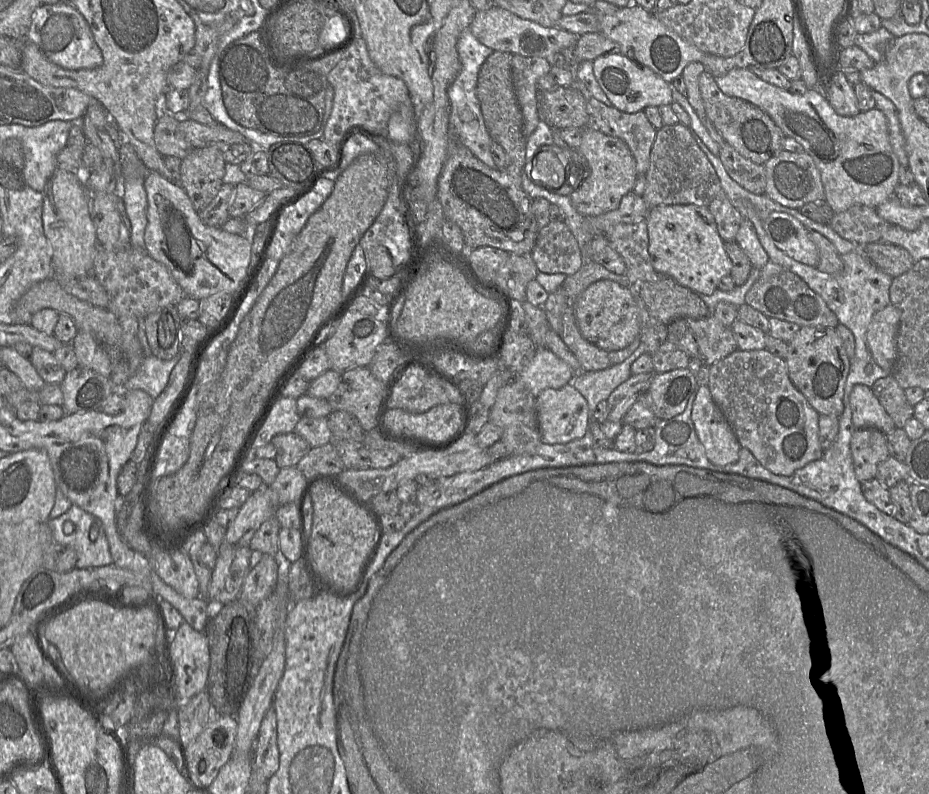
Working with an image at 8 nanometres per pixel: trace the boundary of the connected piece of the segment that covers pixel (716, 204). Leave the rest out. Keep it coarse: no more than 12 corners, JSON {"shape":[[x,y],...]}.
{"shape":[[720,191],[707,208],[723,241],[735,241],[744,218]]}

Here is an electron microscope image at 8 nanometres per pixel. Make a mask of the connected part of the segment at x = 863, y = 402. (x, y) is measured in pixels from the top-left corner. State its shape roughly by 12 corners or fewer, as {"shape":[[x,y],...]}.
{"shape":[[854,386],[849,395],[856,430],[896,428],[872,389]]}

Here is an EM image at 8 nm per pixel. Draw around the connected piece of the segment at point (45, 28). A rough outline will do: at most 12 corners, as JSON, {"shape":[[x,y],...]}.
{"shape":[[40,5],[26,39],[68,70],[102,65],[84,16]]}

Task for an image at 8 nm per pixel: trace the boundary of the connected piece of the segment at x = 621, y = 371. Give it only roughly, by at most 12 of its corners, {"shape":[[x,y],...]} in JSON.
{"shape":[[641,342],[621,363],[582,370],[571,384],[587,401],[590,422],[597,404],[632,375],[645,352]]}

